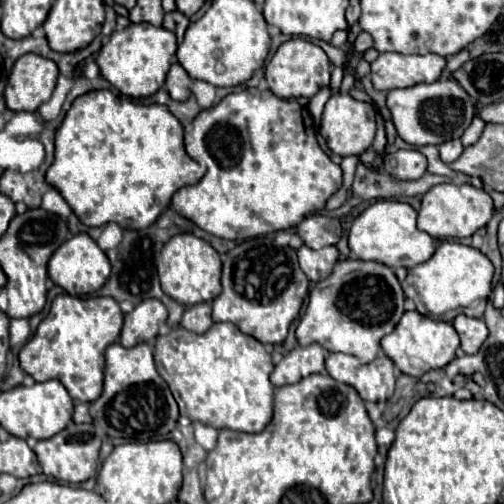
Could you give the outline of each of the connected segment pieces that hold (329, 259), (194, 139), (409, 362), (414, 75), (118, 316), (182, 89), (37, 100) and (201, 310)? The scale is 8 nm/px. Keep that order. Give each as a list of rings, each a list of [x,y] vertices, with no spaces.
[[[305,245],[297,251],[297,255],[299,255],[299,265],[303,273],[309,277],[309,281],[327,279],[339,257],[337,247],[323,247],[319,251],[313,251]]]
[[[257,87],[231,93],[213,109],[201,111],[193,121],[193,129],[185,133],[185,149],[191,159],[207,169],[207,173],[199,183],[179,189],[173,195],[170,207],[203,231],[221,239],[237,241],[289,229],[301,223],[309,213],[323,211],[329,197],[335,195],[343,183],[341,167],[333,163],[317,143],[309,109],[295,99],[281,99],[271,91],[259,91]]]
[[[405,311],[399,325],[393,329],[393,333],[383,337],[381,347],[383,347],[385,355],[391,357],[393,363],[403,373],[407,373],[411,377],[421,377],[423,373],[431,371],[431,369],[445,367],[455,357],[455,351],[459,347],[459,335],[451,323],[433,321],[425,315],[419,315],[417,311]]]
[[[381,53],[371,63],[371,81],[379,91],[391,91],[397,87],[411,87],[417,83],[433,83],[439,79],[445,67],[445,59],[427,55],[401,55]]]
[[[57,295],[51,303],[49,315],[41,321],[33,339],[19,351],[21,369],[35,381],[61,381],[73,401],[95,401],[103,389],[105,347],[119,339],[121,327],[123,313],[113,297]]]
[[[175,61],[167,73],[167,81],[165,81],[165,89],[169,91],[171,99],[175,101],[187,101],[191,95],[191,87],[193,87],[193,79],[187,75],[187,71]]]
[[[27,53],[19,57],[11,69],[5,103],[11,111],[35,111],[41,103],[51,99],[51,93],[57,83],[59,69],[51,59]]]
[[[197,303],[191,307],[185,307],[181,327],[193,331],[193,333],[205,333],[213,325],[211,319],[211,303]]]

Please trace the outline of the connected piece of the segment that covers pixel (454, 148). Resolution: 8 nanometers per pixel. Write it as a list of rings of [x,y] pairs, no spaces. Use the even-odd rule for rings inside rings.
[[[451,139],[451,141],[443,143],[443,145],[439,145],[439,153],[441,153],[441,159],[445,163],[453,163],[463,153],[463,149],[465,147],[463,147],[461,139]]]

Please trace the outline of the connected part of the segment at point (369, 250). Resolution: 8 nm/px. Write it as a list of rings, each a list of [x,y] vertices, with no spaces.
[[[375,201],[369,205],[351,225],[349,231],[349,249],[361,261],[379,261],[387,267],[405,267],[413,269],[419,263],[425,263],[435,253],[435,239],[415,225],[417,211],[409,203],[401,201]]]

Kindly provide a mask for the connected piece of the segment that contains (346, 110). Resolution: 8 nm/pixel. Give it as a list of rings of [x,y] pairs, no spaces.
[[[349,93],[341,95],[331,95],[331,99],[325,103],[325,109],[323,109],[323,117],[321,117],[321,135],[323,139],[327,141],[327,147],[335,153],[335,155],[341,155],[341,157],[347,157],[347,155],[361,155],[363,151],[367,151],[375,139],[375,129],[377,129],[377,123],[375,123],[375,111],[369,103],[365,101],[357,101],[353,99]]]

